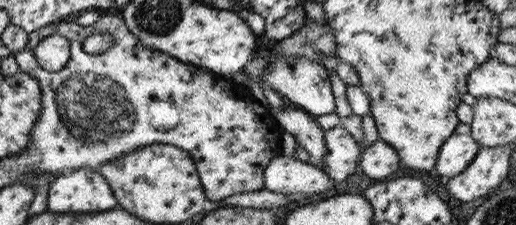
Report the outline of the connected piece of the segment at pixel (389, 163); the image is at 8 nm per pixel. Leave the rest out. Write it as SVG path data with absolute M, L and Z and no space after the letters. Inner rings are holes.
M379 139L370 146L364 147L359 160L362 172L367 175L367 179L385 179L393 175L397 170L399 161L397 153L386 143L379 143Z

